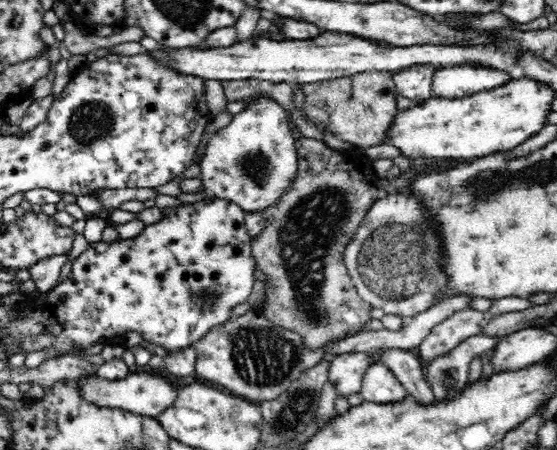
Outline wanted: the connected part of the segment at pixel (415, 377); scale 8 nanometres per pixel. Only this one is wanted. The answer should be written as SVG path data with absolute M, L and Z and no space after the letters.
M386 349L382 361L402 383L407 395L414 397L416 403L421 406L432 406L431 404L436 401L435 394L425 379L425 366L415 349Z

